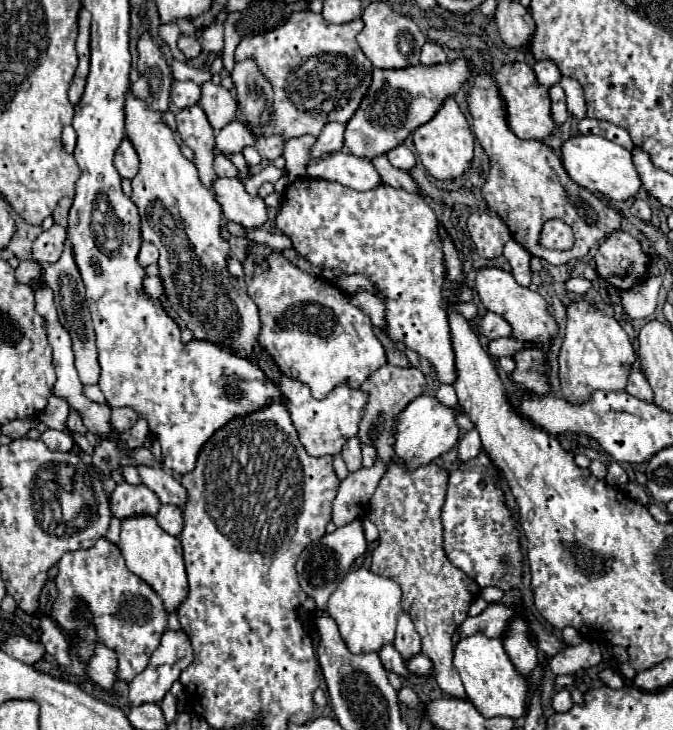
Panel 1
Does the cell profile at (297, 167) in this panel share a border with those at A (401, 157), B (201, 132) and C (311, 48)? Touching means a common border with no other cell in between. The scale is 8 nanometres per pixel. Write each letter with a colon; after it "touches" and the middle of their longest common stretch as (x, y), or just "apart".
A: apart
B: apart
C: touches (300, 135)

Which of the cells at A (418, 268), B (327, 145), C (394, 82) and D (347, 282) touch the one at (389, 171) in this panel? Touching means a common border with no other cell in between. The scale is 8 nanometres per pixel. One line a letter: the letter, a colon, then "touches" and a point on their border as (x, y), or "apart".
A: touches (399, 187)
B: apart
C: touches (378, 155)
D: apart

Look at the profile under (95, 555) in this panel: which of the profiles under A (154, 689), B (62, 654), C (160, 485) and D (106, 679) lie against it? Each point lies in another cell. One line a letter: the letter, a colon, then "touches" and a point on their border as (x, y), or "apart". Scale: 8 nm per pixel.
A: touches (150, 655)
B: touches (62, 630)
C: apart
D: touches (114, 654)

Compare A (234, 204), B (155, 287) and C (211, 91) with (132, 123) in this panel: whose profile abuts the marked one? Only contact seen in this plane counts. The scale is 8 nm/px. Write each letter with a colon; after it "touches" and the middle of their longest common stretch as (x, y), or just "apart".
A: touches (217, 203)
B: touches (162, 284)
C: apart

